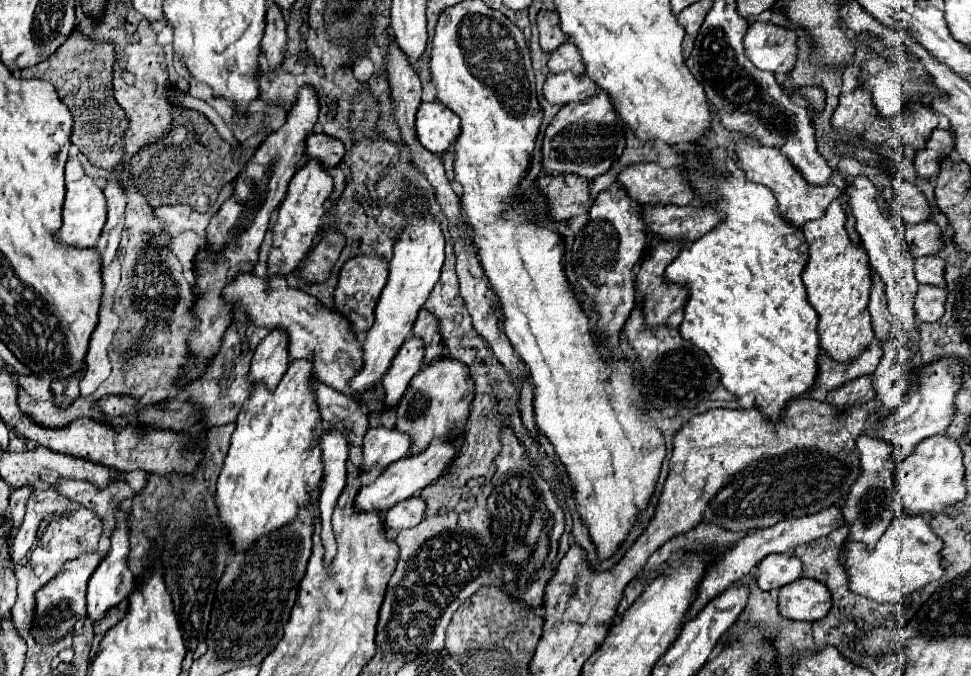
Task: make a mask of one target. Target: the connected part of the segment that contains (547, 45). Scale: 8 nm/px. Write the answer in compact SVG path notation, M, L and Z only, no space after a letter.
M541 10L537 16L537 28L539 28L543 52L553 52L557 46L569 40L565 32L561 32L559 28L559 16L555 10Z

